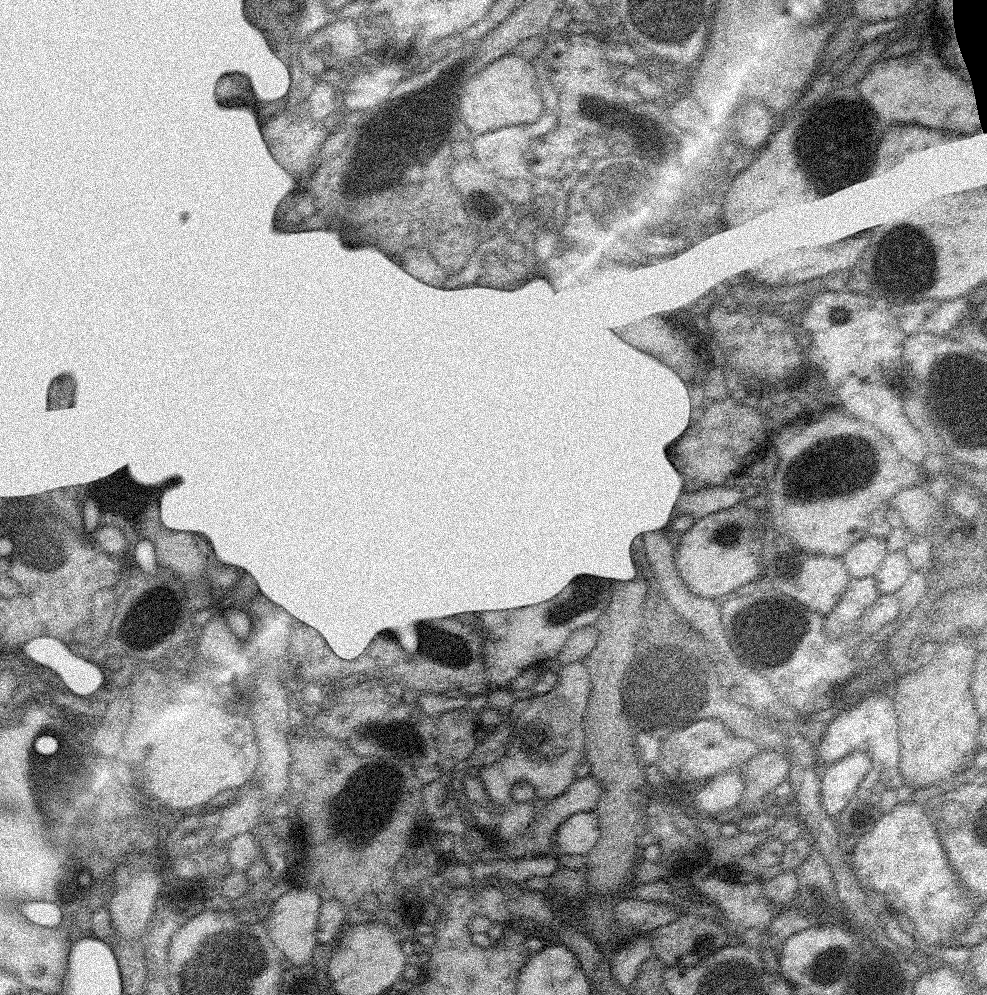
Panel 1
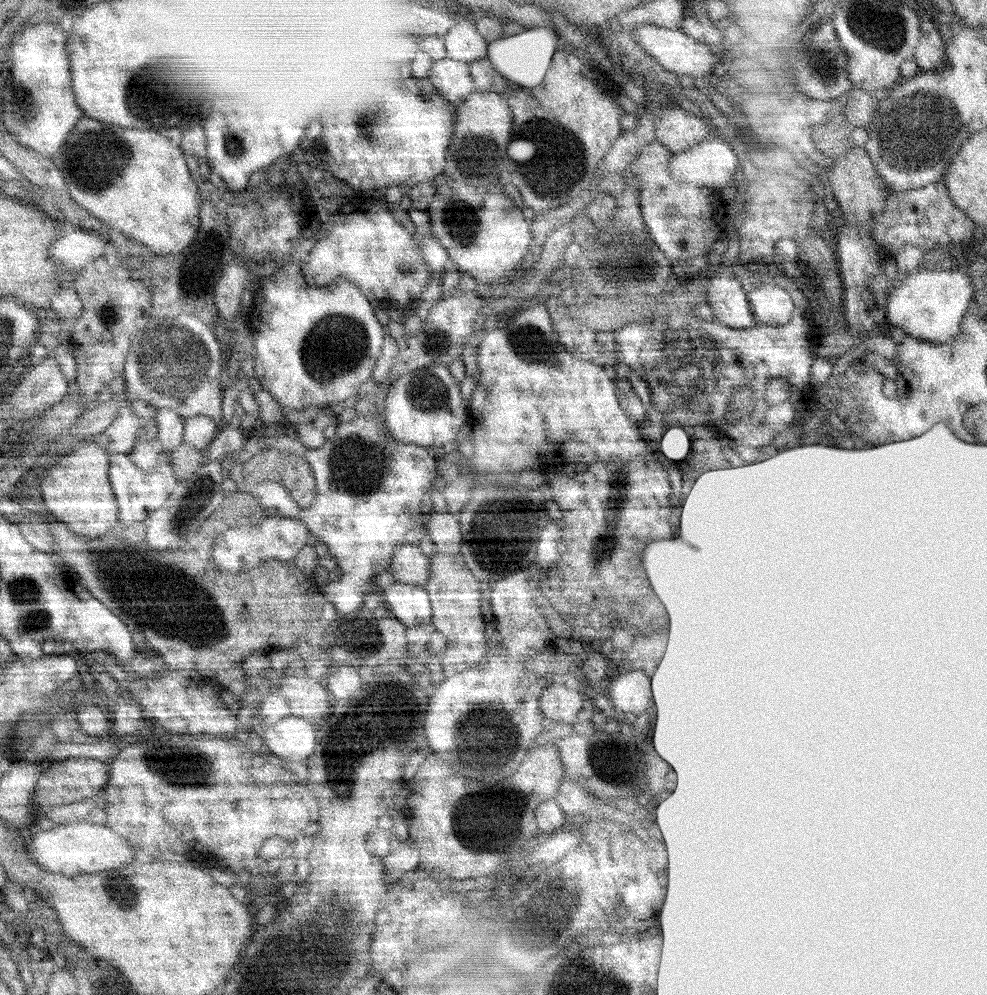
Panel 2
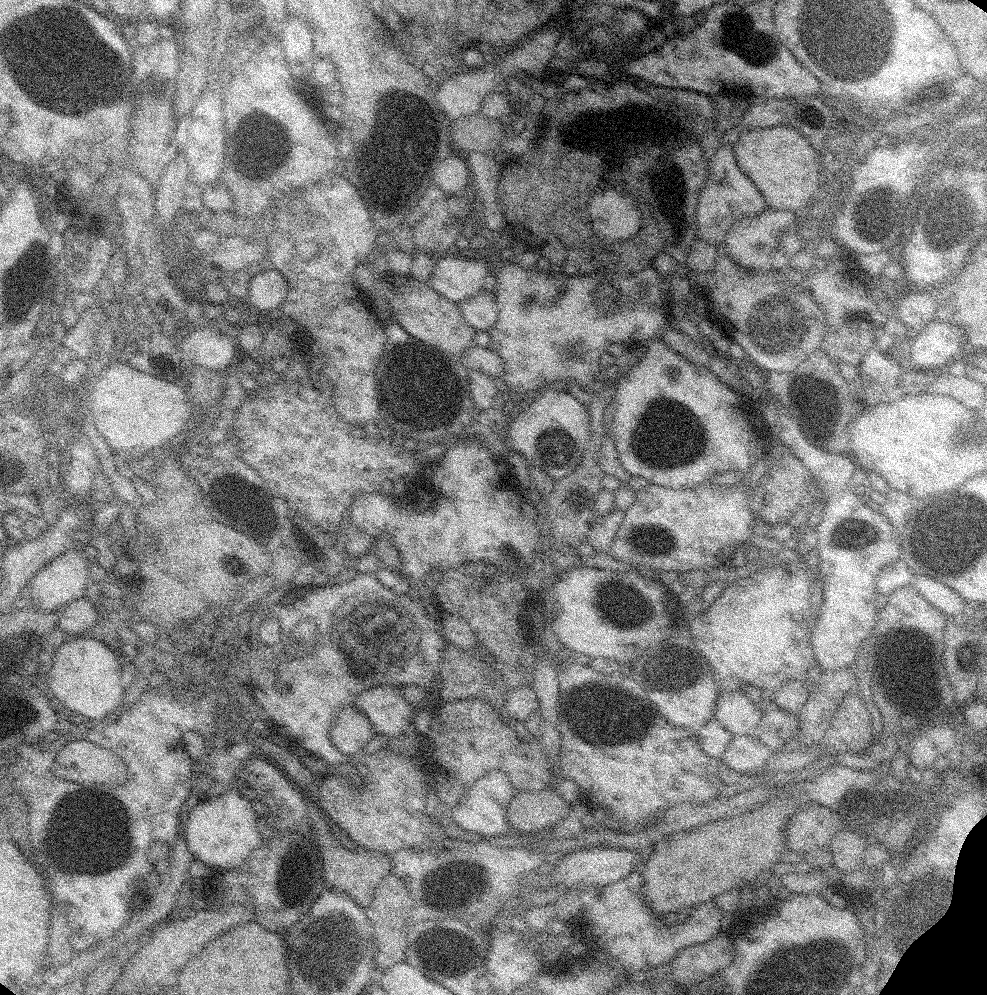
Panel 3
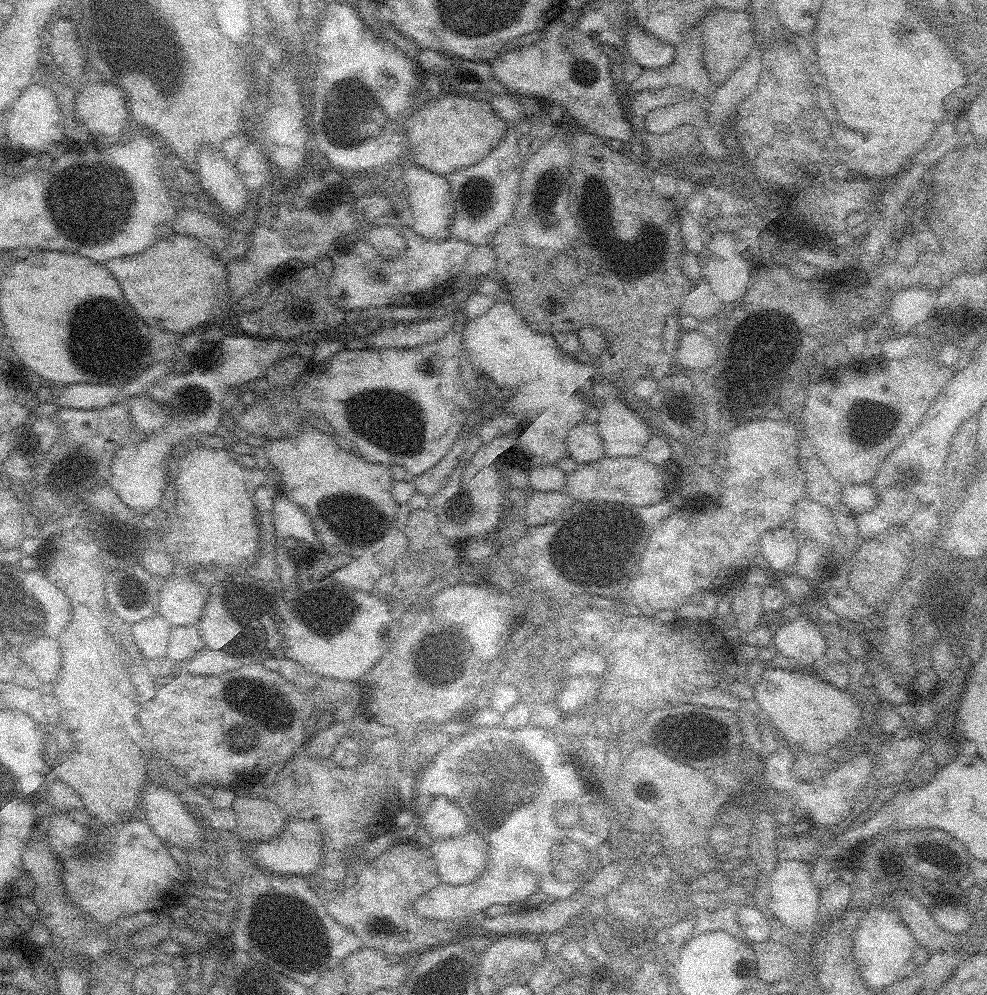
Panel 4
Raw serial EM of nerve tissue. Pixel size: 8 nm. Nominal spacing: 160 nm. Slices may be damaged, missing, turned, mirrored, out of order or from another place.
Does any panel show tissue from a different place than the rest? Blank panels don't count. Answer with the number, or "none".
none

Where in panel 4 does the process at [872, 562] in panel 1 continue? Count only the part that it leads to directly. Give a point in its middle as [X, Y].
[180, 601]

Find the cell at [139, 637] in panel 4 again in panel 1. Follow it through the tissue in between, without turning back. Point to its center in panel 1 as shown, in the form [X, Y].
[896, 570]

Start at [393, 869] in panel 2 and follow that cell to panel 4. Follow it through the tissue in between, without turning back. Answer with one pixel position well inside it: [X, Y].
[911, 305]

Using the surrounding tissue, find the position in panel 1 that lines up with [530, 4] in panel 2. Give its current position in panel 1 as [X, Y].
[928, 637]

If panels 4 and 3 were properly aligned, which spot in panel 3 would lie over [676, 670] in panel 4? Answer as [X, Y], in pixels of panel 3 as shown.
[288, 450]

